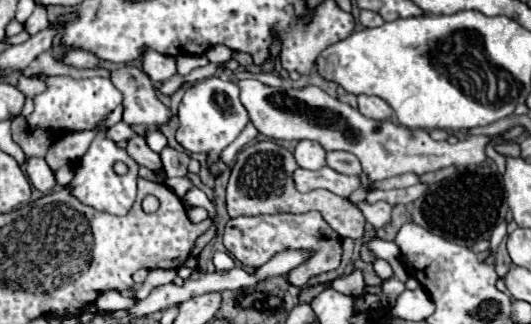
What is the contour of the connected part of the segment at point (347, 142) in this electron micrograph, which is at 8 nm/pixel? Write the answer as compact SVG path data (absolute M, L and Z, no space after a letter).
M239 80L243 106L251 114L255 128L273 140L315 140L325 150L345 150L359 158L363 174L375 182L401 174L423 176L447 166L481 164L489 136L469 136L457 144L437 142L427 130L411 130L391 120L365 118L357 108L325 94L317 86L273 88L259 80Z

